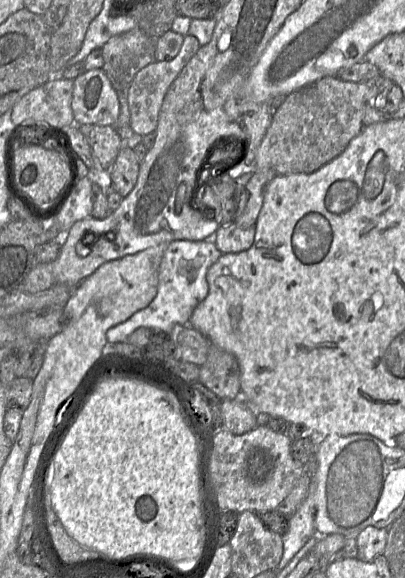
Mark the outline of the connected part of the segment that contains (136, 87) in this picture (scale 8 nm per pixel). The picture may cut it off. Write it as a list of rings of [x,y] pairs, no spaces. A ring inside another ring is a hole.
[[[187,34],[184,36],[181,49],[175,58],[170,61],[155,60],[135,74],[128,90],[130,126],[134,133],[141,136],[147,136],[155,132],[161,106],[169,87],[190,59],[195,55],[199,47],[200,43],[198,40],[194,36]]]

